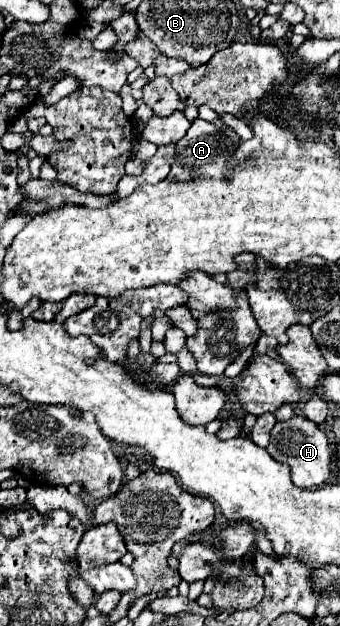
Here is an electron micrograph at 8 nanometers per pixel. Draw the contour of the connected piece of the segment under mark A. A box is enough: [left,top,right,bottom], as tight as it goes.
[169,119,237,181]

